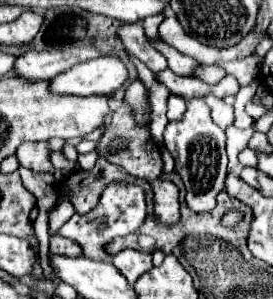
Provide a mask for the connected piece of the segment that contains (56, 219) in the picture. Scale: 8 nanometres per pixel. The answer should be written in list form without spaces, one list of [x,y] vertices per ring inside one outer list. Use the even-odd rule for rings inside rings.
[[[69,201],[61,203],[61,207],[59,207],[57,211],[49,213],[49,233],[51,233],[51,235],[55,235],[55,233],[57,233],[57,229],[59,229],[59,225],[67,223],[67,219],[69,219],[73,213],[75,213],[75,211],[73,211],[73,205],[71,205]]]

